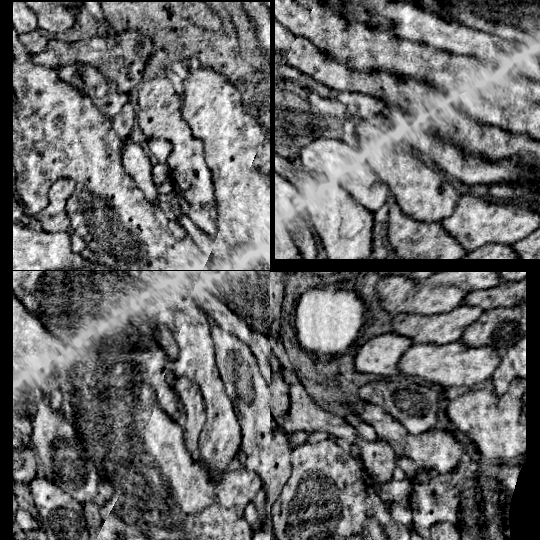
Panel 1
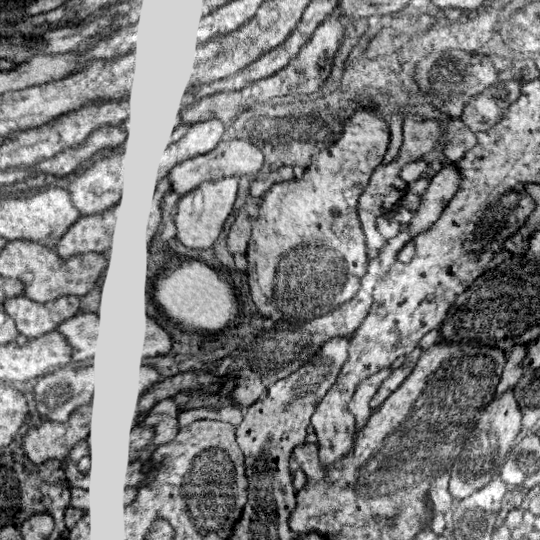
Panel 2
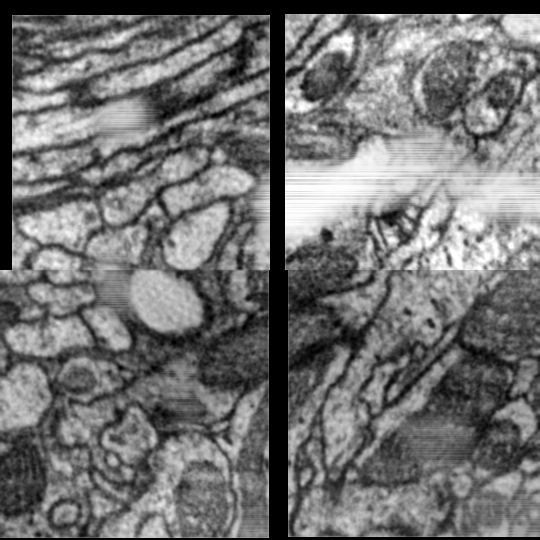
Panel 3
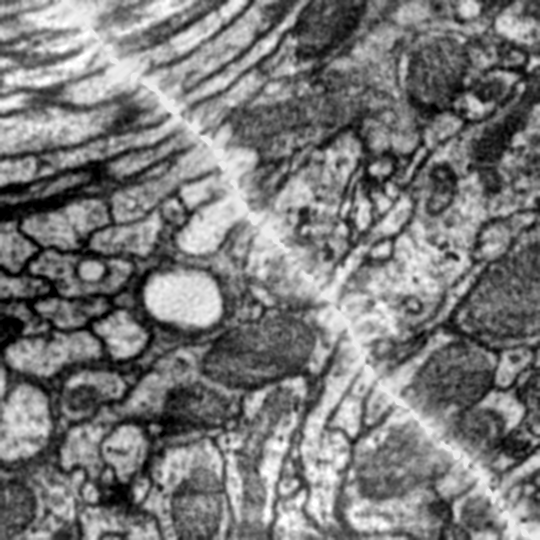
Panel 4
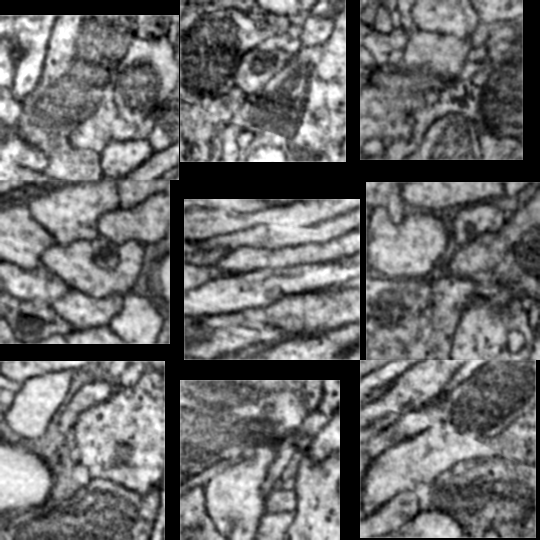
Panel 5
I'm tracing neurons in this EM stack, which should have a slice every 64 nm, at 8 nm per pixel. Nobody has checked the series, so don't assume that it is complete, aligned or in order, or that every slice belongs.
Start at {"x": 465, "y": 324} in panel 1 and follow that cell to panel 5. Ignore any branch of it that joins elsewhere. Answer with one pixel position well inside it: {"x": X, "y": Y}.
{"x": 82, "y": 312}

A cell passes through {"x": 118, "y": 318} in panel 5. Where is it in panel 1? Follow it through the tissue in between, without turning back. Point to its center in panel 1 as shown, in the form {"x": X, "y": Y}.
{"x": 378, "y": 356}

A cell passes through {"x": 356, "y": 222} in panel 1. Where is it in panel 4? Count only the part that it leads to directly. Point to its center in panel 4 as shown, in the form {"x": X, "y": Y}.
{"x": 208, "y": 228}

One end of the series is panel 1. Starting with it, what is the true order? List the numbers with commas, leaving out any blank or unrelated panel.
1, 2, 3, 4, 5

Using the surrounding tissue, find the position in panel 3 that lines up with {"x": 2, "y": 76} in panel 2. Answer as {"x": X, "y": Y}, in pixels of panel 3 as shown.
{"x": 42, "y": 93}

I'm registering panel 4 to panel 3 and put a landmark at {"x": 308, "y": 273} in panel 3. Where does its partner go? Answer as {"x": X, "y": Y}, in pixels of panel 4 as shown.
{"x": 291, "y": 287}

